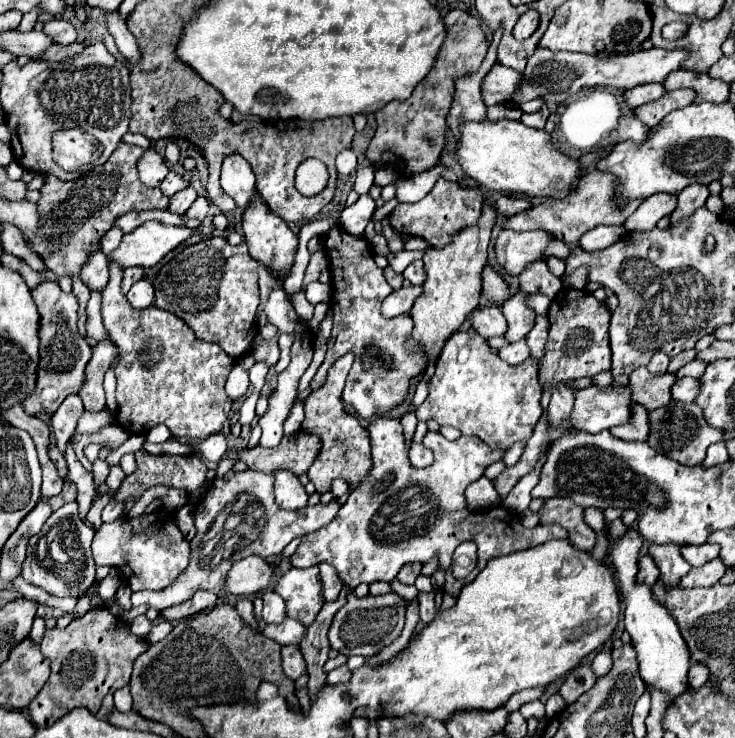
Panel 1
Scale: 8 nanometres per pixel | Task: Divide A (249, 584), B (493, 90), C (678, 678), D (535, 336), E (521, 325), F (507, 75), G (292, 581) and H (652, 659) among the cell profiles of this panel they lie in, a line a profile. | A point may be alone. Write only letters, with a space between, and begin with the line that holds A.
A
B F
C H
D
E
G

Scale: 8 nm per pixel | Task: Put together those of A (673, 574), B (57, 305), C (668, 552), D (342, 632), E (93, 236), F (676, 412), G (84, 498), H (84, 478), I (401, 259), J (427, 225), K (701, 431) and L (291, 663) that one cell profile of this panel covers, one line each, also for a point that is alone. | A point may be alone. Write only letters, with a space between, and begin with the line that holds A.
A C
B
D
E
F K
G H
I
J
L

